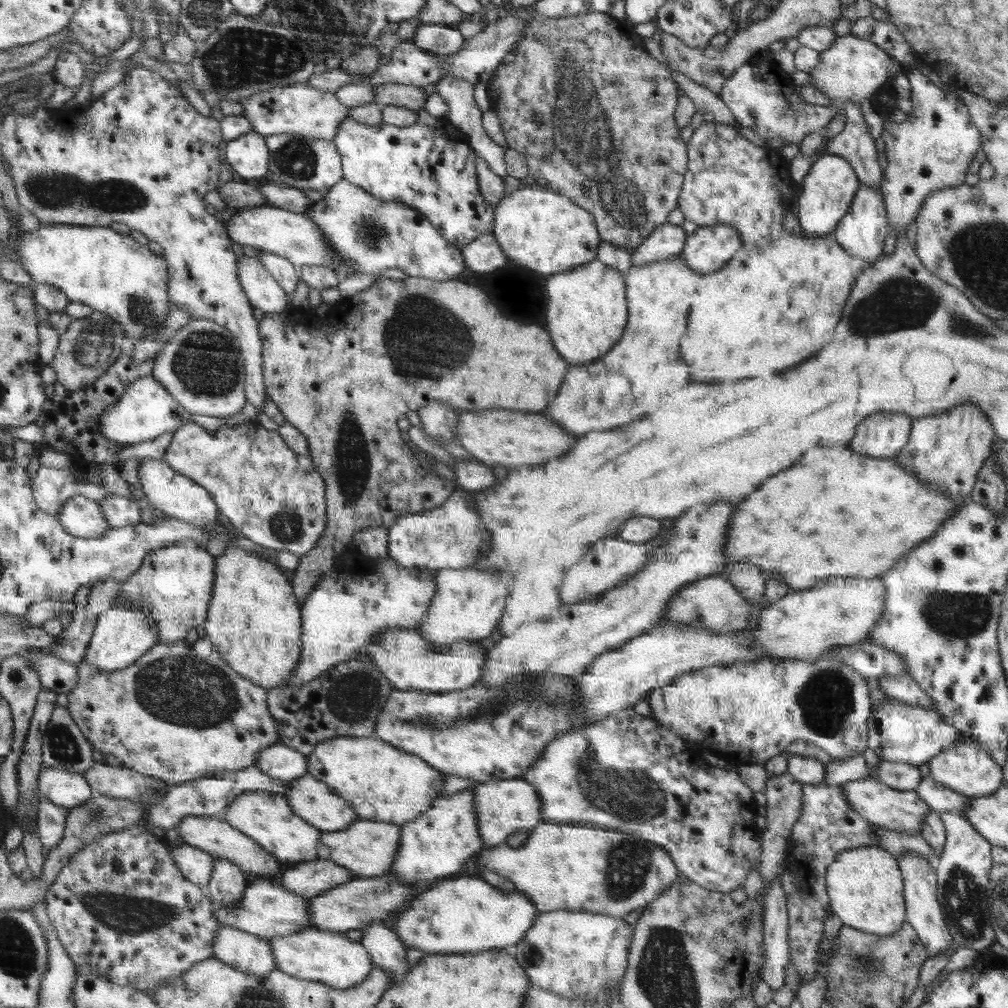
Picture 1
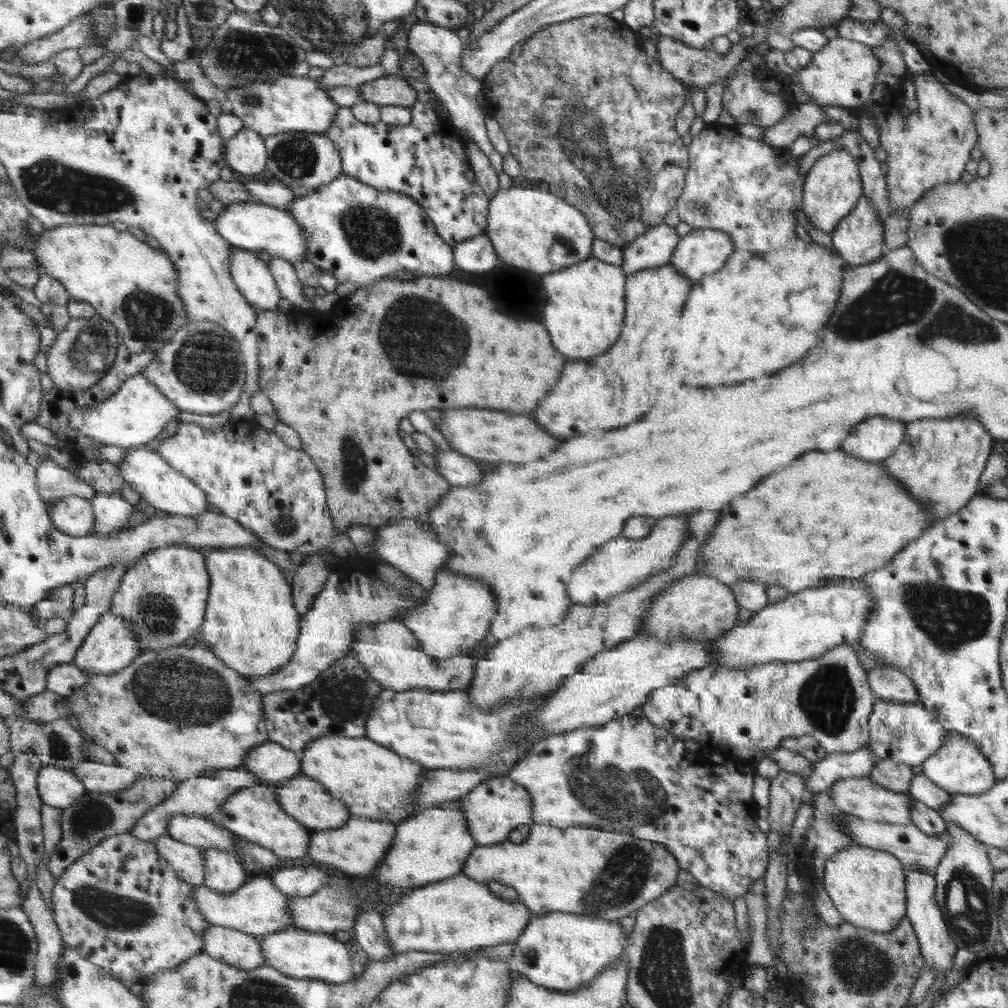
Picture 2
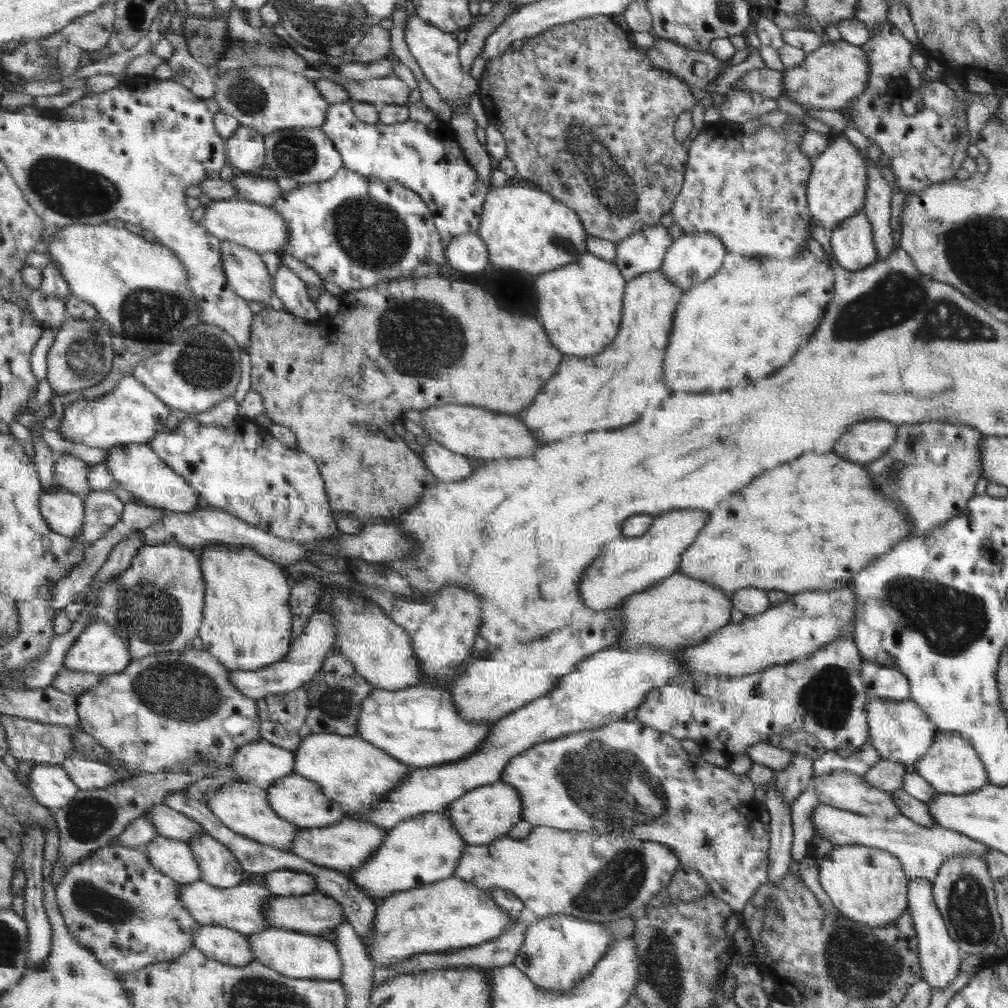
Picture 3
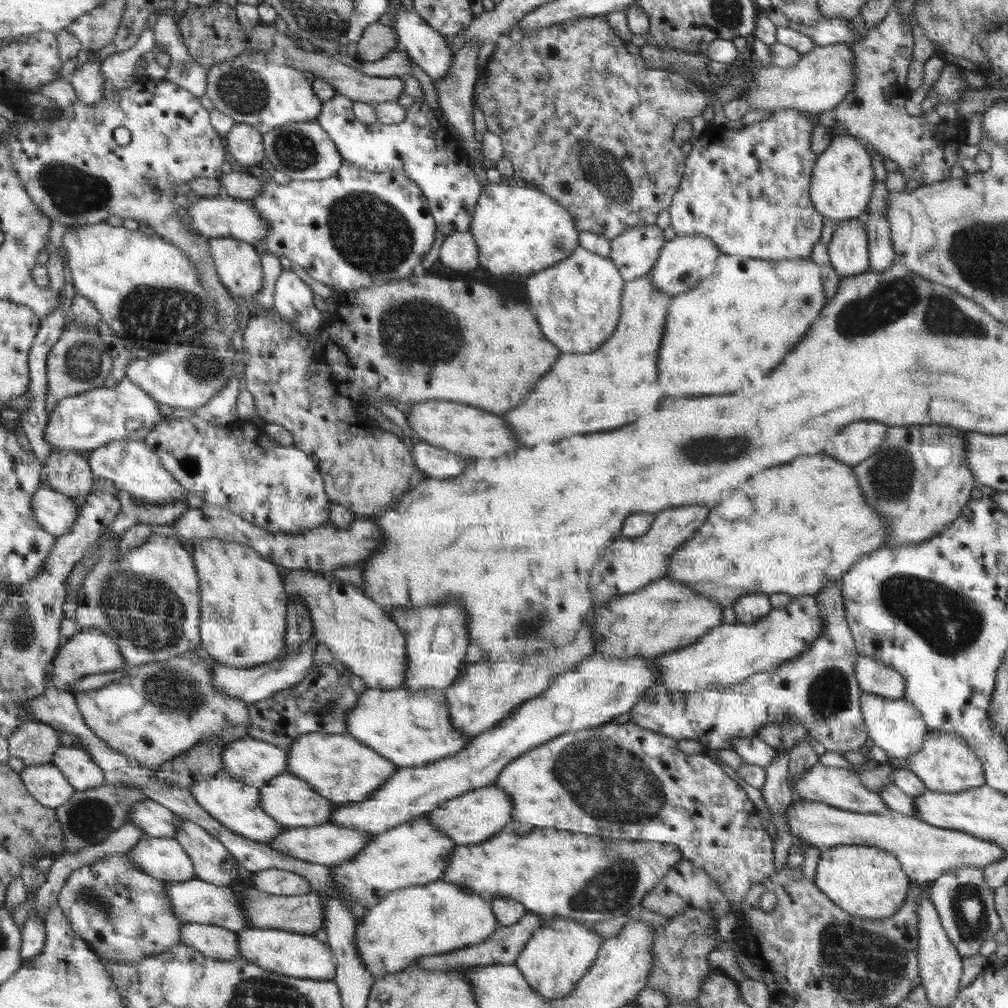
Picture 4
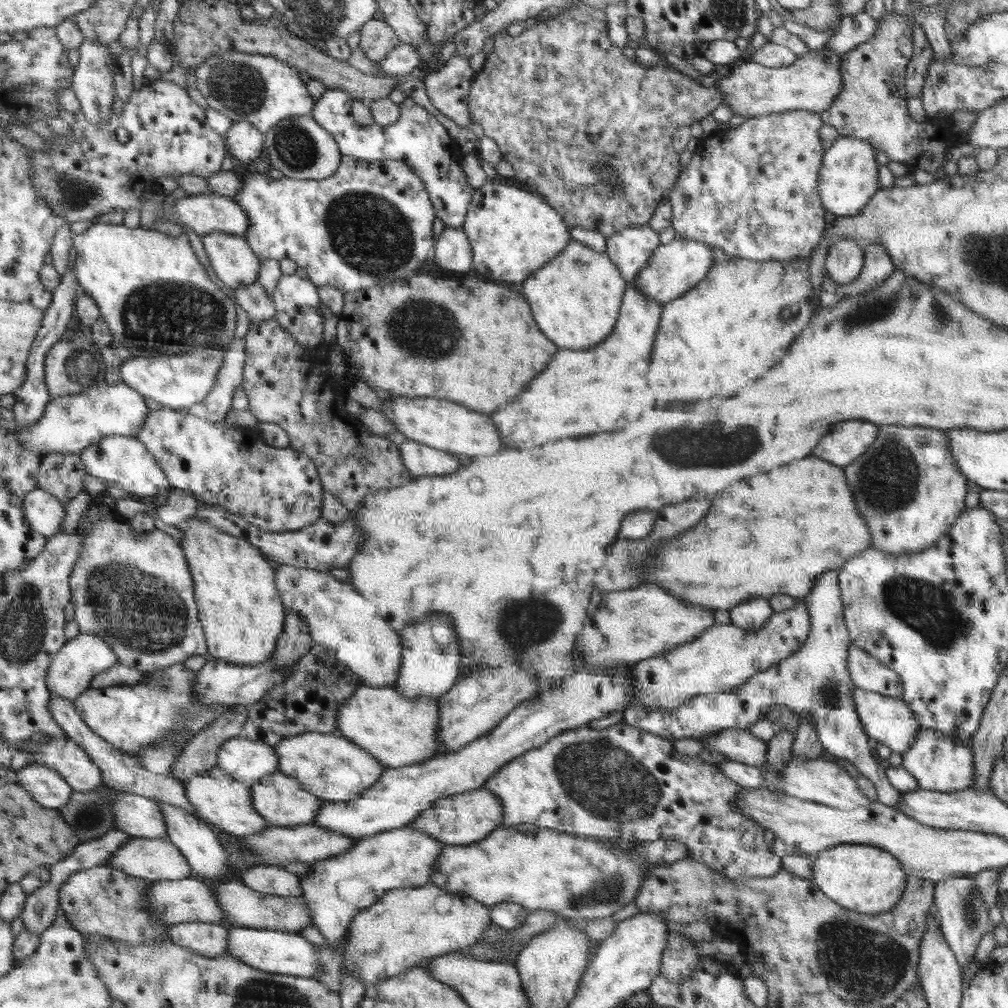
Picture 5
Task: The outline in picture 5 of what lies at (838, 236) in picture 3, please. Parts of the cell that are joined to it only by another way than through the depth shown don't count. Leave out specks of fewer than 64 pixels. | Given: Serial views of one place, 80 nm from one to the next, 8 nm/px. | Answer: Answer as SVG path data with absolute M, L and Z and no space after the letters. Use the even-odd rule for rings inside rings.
M842 237L827 250L826 272L836 284L848 284L862 273L864 256L865 251L861 249L861 244L850 237Z

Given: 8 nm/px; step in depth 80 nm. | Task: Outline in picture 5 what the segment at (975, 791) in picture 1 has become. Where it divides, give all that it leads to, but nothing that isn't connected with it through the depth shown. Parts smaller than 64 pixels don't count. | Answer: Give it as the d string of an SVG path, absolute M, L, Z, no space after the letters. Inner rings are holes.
M921 729L913 745L902 754L902 763L917 780L920 789L933 790L942 793L961 791L973 786L973 752L966 744L954 734L944 734L934 729Z

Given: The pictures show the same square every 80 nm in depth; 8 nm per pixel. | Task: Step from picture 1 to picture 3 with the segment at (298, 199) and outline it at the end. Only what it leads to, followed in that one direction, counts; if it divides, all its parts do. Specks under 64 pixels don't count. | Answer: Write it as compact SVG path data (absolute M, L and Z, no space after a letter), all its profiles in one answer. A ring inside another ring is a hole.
M234 175L231 179L232 186L237 192L238 198L252 202L269 205L280 193L283 193L275 178L256 178L256 176Z

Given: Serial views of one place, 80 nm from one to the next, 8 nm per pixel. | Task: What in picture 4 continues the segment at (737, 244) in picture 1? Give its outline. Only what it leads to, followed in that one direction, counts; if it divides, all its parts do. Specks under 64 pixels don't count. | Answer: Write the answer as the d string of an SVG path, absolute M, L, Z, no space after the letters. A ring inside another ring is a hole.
M685 235L668 240L660 249L660 254L649 270L649 277L656 288L675 297L685 293L696 286L705 278L709 278L720 260L721 251L717 244L703 235Z

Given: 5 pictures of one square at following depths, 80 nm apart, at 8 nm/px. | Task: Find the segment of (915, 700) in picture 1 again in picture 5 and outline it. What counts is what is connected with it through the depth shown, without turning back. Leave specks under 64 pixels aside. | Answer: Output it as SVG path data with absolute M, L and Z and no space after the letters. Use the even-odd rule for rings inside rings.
M854 644L849 646L848 669L856 688L901 698L903 684L898 673Z

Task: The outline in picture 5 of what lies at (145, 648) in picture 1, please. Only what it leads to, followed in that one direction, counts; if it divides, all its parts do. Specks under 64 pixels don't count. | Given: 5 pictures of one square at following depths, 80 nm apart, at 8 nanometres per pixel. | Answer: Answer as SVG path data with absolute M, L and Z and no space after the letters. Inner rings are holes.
M82 634L65 642L64 648L53 657L54 666L50 667L51 696L59 696L74 702L85 690L90 688L90 681L97 674L104 672L118 664L119 658L104 638L93 634Z

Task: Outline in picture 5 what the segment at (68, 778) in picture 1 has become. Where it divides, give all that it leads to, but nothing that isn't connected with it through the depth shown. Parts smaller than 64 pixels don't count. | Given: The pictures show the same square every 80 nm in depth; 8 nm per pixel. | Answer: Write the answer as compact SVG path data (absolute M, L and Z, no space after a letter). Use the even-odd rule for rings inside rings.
M30 764L16 773L24 789L46 808L60 810L76 792L58 771L44 764Z

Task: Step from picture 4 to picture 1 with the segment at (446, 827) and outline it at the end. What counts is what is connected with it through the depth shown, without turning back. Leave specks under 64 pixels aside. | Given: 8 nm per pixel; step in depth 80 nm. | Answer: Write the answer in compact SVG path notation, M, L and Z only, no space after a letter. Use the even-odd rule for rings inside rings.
M513 778L501 781L486 781L476 784L476 811L478 825L484 844L488 847L504 844L510 836L521 830L530 832L542 824L542 798L540 791L533 783L524 778Z

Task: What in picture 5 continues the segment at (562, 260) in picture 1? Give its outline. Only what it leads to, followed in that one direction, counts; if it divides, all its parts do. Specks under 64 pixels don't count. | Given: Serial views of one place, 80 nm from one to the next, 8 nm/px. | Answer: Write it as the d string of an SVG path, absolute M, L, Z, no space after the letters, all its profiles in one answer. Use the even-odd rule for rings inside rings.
M489 180L476 189L461 229L469 236L472 244L472 274L484 274L486 280L504 281L510 285L521 284L533 272L554 260L555 256L573 241L568 225L546 200L542 200L542 196L524 192L512 184L498 183L497 180Z

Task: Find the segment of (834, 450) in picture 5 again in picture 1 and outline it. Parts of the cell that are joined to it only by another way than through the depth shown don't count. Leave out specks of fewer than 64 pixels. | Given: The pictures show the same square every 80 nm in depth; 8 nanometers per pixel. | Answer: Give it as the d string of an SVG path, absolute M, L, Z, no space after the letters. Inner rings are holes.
M881 412L865 418L847 445L860 455L892 459L910 440L914 418L902 412Z

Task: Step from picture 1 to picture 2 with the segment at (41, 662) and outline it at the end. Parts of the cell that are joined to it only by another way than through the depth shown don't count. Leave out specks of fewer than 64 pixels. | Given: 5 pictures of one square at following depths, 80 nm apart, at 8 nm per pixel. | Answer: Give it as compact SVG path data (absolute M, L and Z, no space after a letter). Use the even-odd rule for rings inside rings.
M74 663L57 664L49 670L46 689L63 697L69 697L76 690L80 690L87 680L87 674Z

